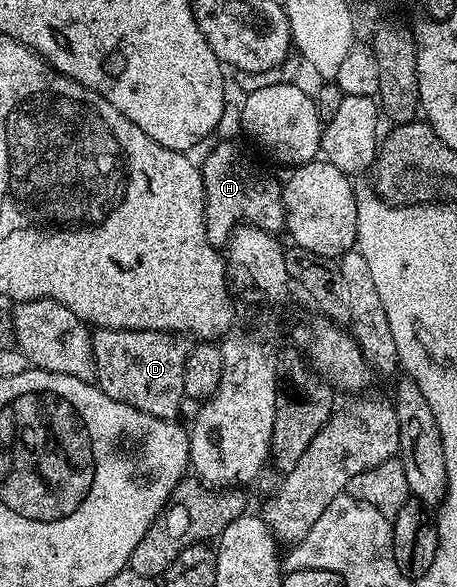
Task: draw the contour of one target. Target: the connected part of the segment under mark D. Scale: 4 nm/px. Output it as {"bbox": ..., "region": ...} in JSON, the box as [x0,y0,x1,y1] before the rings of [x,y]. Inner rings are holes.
{"bbox":[93,329,190,420],"region":[[[97,329],[93,333],[93,354],[97,368],[95,384],[111,395],[111,399],[119,399],[119,403],[127,403],[159,419],[174,420],[180,414],[186,396],[183,371],[187,367],[190,348],[190,338],[184,333],[168,333],[162,329]]]}

